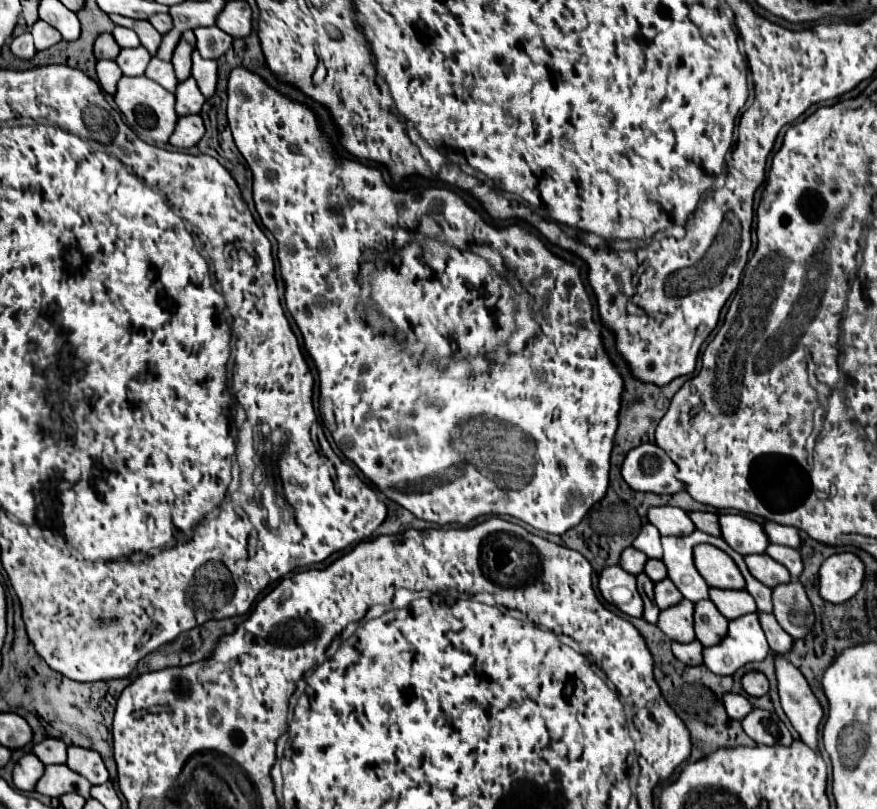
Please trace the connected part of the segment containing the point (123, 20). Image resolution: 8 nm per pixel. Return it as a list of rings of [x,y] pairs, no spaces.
[[[110,16],[114,24],[118,26],[124,26],[124,28],[130,28],[138,34],[142,46],[154,56],[156,50],[160,48],[160,42],[162,42],[162,34],[158,30],[154,30],[154,26],[148,22],[148,20],[134,20],[134,18],[126,18],[126,16]]]

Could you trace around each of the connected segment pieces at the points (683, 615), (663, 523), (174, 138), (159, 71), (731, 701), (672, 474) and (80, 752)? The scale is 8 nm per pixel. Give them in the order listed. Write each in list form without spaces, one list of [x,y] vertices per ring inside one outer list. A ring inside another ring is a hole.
[[[682,600],[680,604],[660,612],[658,626],[674,642],[692,642],[696,638],[692,614],[694,614],[694,604],[690,600]]]
[[[660,506],[648,510],[648,520],[654,524],[662,536],[686,536],[694,532],[694,522],[678,506]]]
[[[182,116],[178,118],[176,130],[170,136],[170,144],[176,148],[192,148],[204,136],[204,122],[200,116]]]
[[[154,56],[154,60],[150,60],[148,68],[146,68],[146,76],[152,78],[154,82],[158,82],[160,86],[164,86],[168,92],[176,92],[176,86],[178,86],[178,78],[174,74],[174,68],[172,68],[172,62],[164,62],[164,60],[158,60]]]
[[[732,692],[724,696],[724,706],[726,706],[728,716],[734,720],[744,720],[754,710],[754,706],[750,704],[750,700],[746,696],[732,694]]]
[[[640,444],[626,454],[622,476],[630,488],[638,492],[676,494],[686,490],[686,484],[676,478],[678,466],[670,462],[658,444]]]
[[[70,746],[66,764],[68,764],[68,768],[78,772],[80,776],[84,776],[92,784],[104,784],[104,782],[110,780],[106,764],[104,764],[102,756],[96,750]]]

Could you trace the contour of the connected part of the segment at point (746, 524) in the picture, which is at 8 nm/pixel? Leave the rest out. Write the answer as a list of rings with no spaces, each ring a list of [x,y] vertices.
[[[722,514],[720,528],[722,528],[722,538],[736,552],[742,552],[742,556],[764,554],[770,544],[762,524],[758,524],[756,520],[750,520],[742,514]]]

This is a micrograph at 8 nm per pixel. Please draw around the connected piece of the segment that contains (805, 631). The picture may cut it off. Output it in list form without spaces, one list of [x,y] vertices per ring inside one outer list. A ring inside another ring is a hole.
[[[800,580],[778,584],[772,594],[774,600],[774,616],[782,624],[782,628],[794,638],[802,640],[810,634],[814,626],[816,614],[806,596],[806,590]]]

